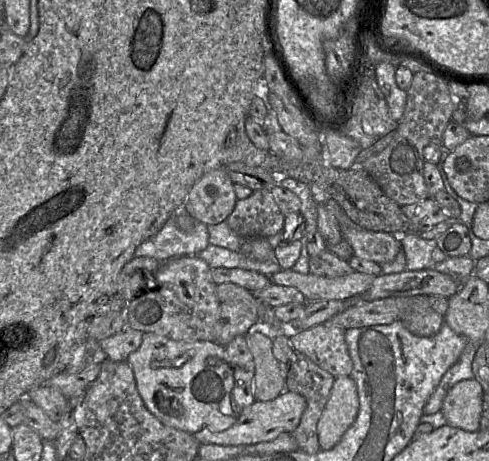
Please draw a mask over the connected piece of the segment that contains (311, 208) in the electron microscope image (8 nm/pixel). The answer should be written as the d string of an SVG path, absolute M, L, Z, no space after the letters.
M283 178L276 185L286 187L294 192L301 200L300 213L306 222L305 236L300 240L302 247L307 247L308 241L317 231L318 204L315 201L309 186L293 178Z

